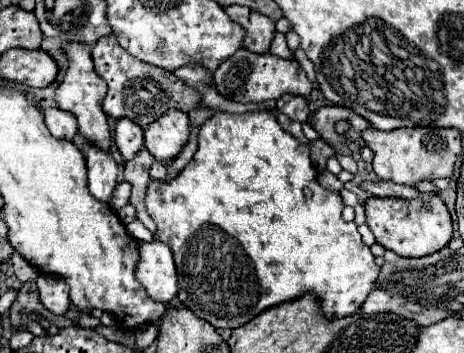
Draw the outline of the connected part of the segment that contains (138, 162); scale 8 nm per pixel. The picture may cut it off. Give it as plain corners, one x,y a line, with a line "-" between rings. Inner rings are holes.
142,149
132,161
126,163
124,167
124,179
132,185
132,197
130,197
130,203
134,205
136,209
136,217
138,221
144,223
144,227
154,233
156,231
156,225
154,221
150,219
150,215
146,213
146,205
144,205
144,197
146,197
146,189
150,185
150,175
148,171
152,169
154,165
154,157
148,153
148,149

